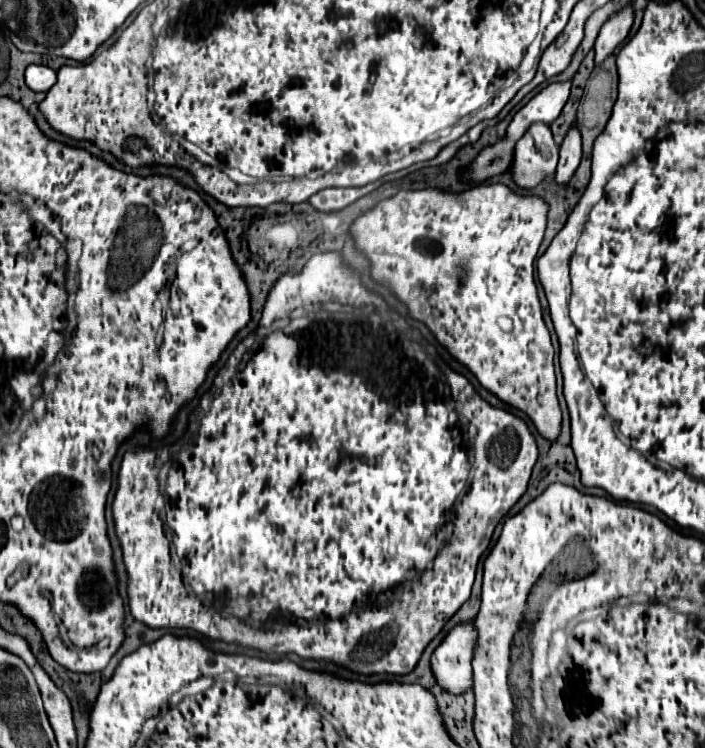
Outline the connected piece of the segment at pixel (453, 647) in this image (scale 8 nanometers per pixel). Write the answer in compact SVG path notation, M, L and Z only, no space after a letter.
M465 622L453 628L453 632L445 638L445 642L433 652L433 672L437 682L447 692L461 694L467 688L473 688L473 644L475 644L475 628L473 622Z

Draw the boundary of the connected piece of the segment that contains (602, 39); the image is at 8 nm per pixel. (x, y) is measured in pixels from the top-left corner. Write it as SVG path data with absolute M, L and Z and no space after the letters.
M627 4L623 6L619 12L615 12L603 26L601 26L601 32L597 36L597 42L595 42L595 62L601 64L629 34L631 26L633 26L633 18L635 18L635 12L633 12L633 4Z

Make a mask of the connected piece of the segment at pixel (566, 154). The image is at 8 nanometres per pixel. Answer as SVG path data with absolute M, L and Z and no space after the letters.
M577 122L571 124L571 128L567 130L567 136L563 138L561 146L559 146L559 164L557 164L557 172L555 172L555 180L559 184L567 184L573 176L573 172L577 170L579 162L581 162L581 132L577 128Z

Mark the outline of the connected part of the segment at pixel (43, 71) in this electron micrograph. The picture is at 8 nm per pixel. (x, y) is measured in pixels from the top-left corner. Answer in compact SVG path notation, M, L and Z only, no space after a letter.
M31 64L25 72L25 80L27 86L33 88L35 92L49 92L57 80L57 72L43 64Z

